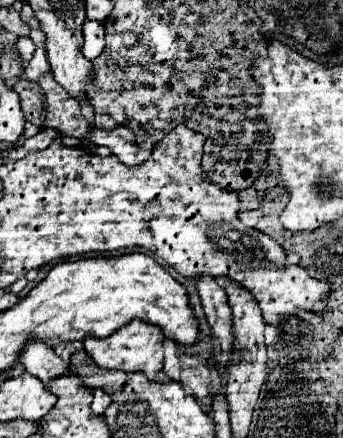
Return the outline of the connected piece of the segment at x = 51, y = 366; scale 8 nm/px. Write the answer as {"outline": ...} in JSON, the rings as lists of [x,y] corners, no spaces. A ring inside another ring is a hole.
{"outline":[[[33,340],[25,346],[25,350],[21,352],[19,362],[25,366],[25,370],[29,374],[33,374],[35,378],[39,378],[45,386],[49,386],[51,380],[65,376],[71,372],[69,364],[63,362],[53,348],[45,346],[39,340]]]}

